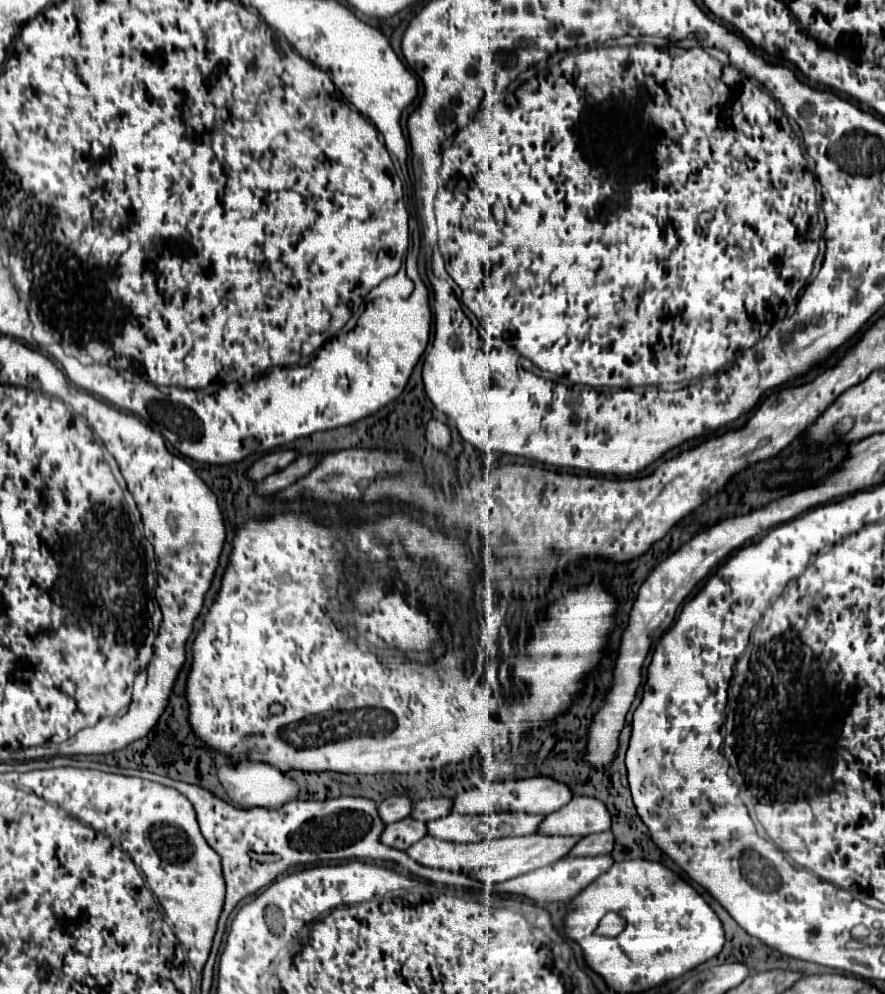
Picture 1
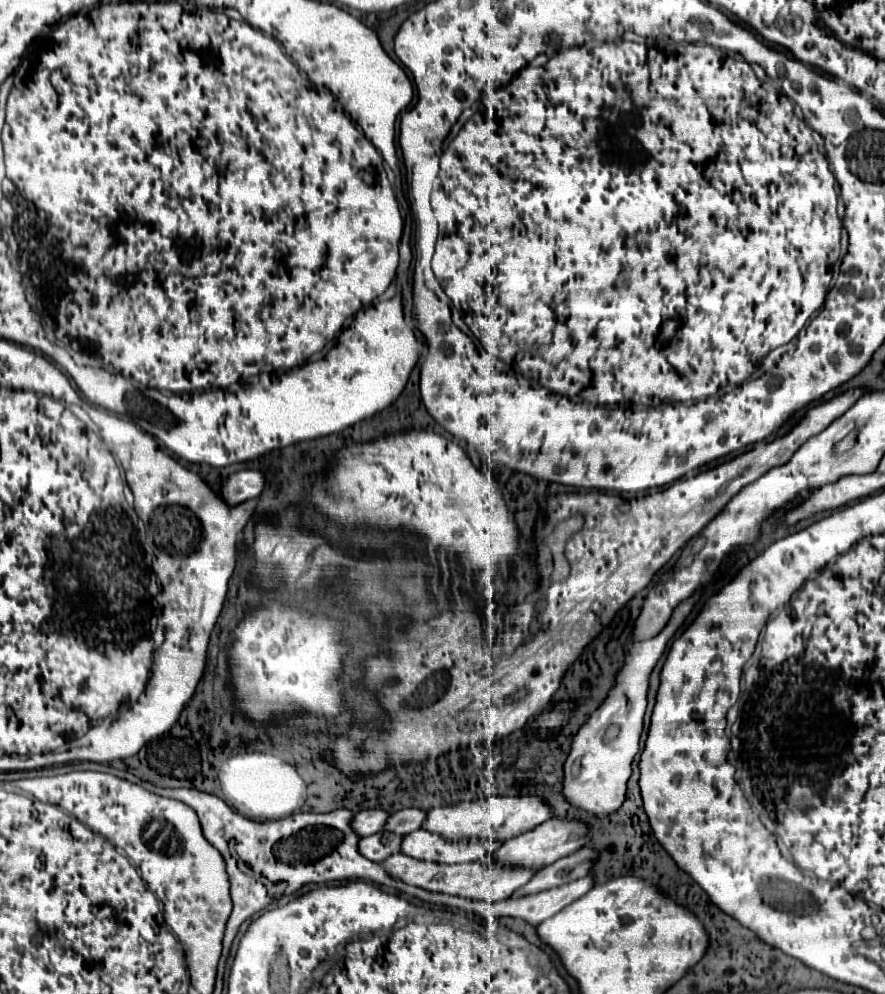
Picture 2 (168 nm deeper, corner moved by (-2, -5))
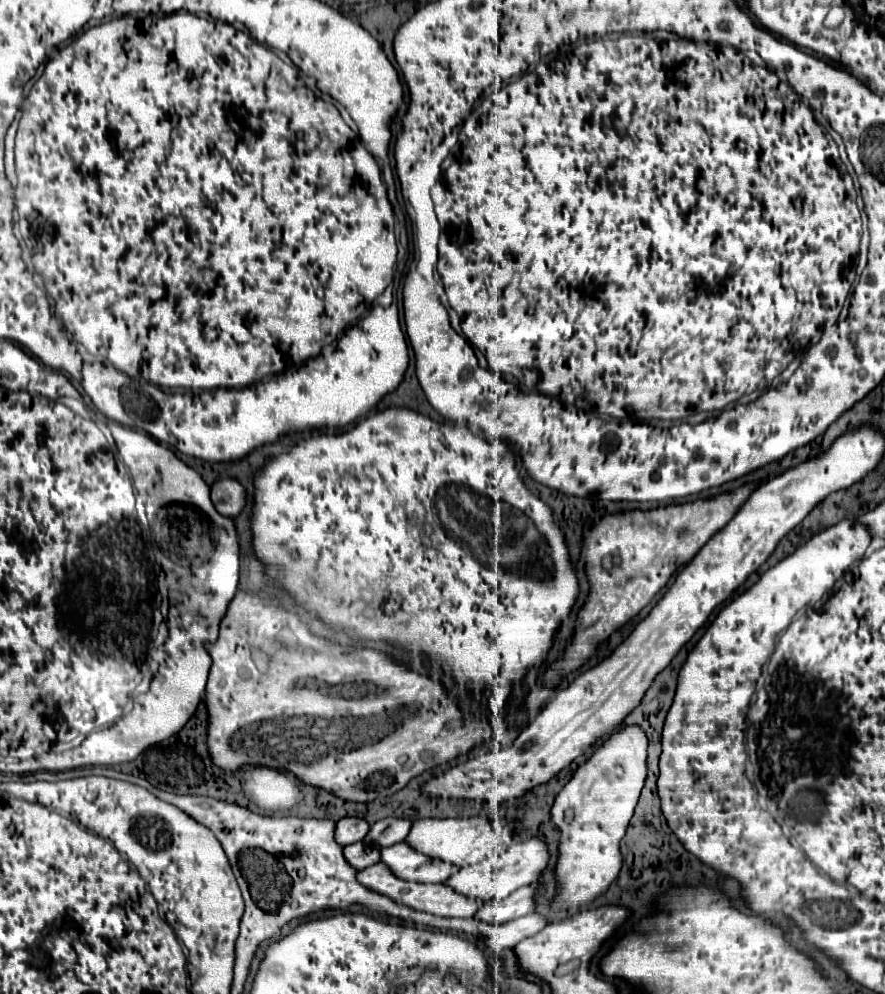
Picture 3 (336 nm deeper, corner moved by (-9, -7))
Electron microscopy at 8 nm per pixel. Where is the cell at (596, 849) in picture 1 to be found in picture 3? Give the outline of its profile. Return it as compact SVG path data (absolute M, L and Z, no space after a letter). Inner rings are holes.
M537 883L529 885L529 887L521 887L517 889L513 895L497 901L491 899L487 901L477 913L475 917L487 923L503 923L503 921L511 921L517 917L523 917L531 911L535 911L535 897L537 897Z

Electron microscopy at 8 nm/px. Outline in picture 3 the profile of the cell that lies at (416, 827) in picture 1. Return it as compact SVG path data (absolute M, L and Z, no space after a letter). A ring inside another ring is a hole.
M353 843L343 849L345 859L355 867L355 869L365 869L381 861L381 849L377 845L367 845L367 843Z

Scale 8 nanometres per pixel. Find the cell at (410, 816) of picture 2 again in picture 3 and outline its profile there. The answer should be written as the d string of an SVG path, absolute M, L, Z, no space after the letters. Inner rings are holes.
M395 817L381 819L371 827L371 831L367 833L369 837L365 837L365 841L369 841L369 845L373 843L379 847L389 847L395 843L401 843L409 835L411 825L413 823L409 819L395 819Z

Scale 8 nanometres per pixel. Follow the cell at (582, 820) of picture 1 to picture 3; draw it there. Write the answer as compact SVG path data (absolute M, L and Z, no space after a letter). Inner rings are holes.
M529 837L527 841L515 843L505 851L489 855L485 861L481 861L477 865L463 867L453 877L449 877L445 883L449 887L453 887L455 891L467 895L467 897L475 897L475 899L483 899L483 901L505 899L515 889L535 883L541 877L541 873L545 871L547 863L549 863L549 847L547 847L547 843L541 837Z

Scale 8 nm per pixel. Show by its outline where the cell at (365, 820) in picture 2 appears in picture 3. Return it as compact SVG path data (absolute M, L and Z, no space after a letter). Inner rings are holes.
M345 817L337 821L337 829L335 829L335 839L341 845L349 845L349 843L357 843L363 841L365 835L369 833L371 825L361 819L361 817Z

